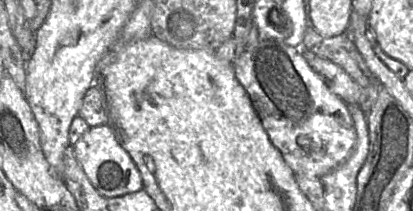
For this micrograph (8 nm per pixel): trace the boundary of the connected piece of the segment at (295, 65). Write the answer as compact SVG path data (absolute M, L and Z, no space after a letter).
M261 39L254 47L245 48L241 56L234 63L235 76L239 83L244 87L249 95L252 104L260 117L263 127L265 128L273 145L281 152L284 160L290 166L295 174L305 174L307 176L323 177L325 174L333 171L344 163L353 151L357 132L353 117L349 111L348 105L334 94L326 85L326 83L314 72L305 60L301 49L287 45L278 39Z

